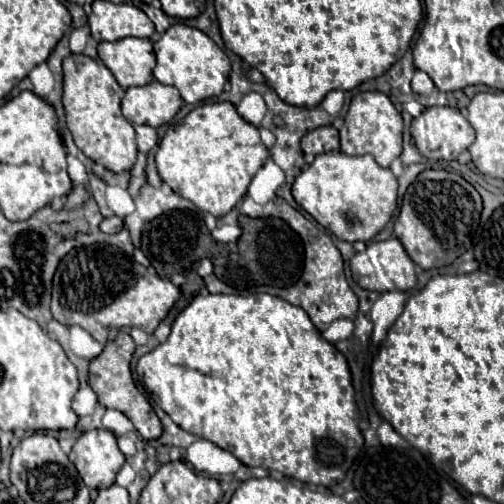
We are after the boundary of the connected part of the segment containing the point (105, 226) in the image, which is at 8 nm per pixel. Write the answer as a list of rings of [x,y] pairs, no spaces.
[[[111,216],[111,218],[105,218],[105,220],[101,222],[101,230],[107,232],[107,234],[115,234],[115,232],[119,232],[121,228],[123,228],[123,220],[121,220],[119,216]]]

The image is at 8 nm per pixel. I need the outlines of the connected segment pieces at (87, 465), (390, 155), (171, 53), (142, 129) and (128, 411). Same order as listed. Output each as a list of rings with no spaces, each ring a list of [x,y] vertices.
[[[103,428],[83,432],[75,442],[69,460],[75,464],[83,482],[97,490],[109,488],[125,464],[125,456],[117,448],[115,434]]]
[[[357,92],[349,104],[345,114],[345,124],[341,128],[341,152],[351,156],[373,154],[377,164],[389,166],[403,150],[401,146],[401,132],[403,132],[403,118],[401,112],[393,106],[387,94],[383,92]]]
[[[173,24],[153,44],[153,48],[157,56],[157,66],[153,70],[153,76],[161,84],[175,86],[185,102],[195,104],[211,96],[219,96],[223,92],[223,86],[231,74],[231,62],[225,56],[225,52],[201,30],[189,28],[185,24]]]
[[[135,126],[135,132],[137,132],[137,146],[139,146],[139,152],[149,152],[155,144],[157,144],[157,130],[151,128],[151,126]]]
[[[119,332],[115,340],[107,342],[105,350],[91,360],[89,366],[89,384],[95,390],[95,394],[99,396],[99,402],[105,408],[115,408],[119,412],[123,412],[135,426],[135,430],[145,438],[145,440],[155,440],[163,434],[163,426],[155,414],[155,410],[151,408],[151,404],[147,402],[147,398],[137,390],[133,376],[131,376],[131,358],[135,352],[135,342],[127,332]]]

